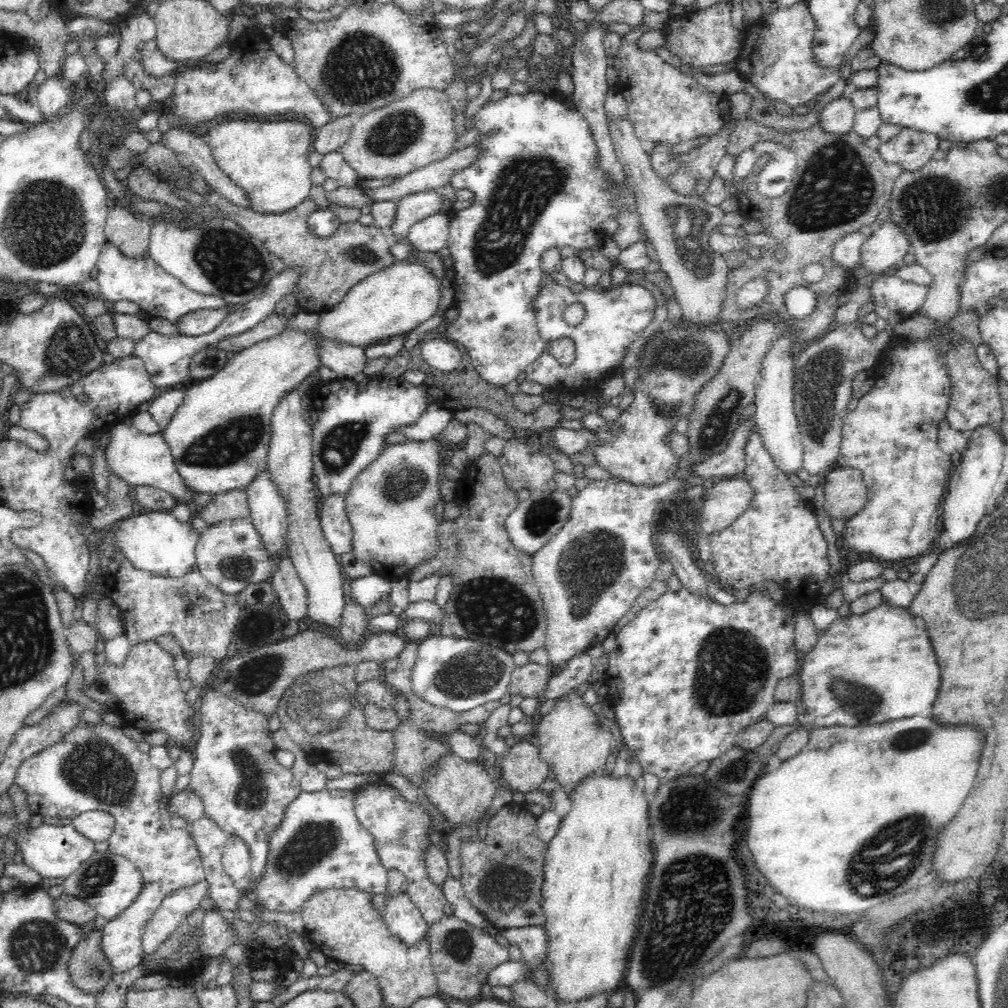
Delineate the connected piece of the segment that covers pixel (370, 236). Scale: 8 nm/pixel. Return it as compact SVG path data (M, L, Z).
M309 197L305 202L297 207L291 208L289 211L278 213L276 215L260 215L250 208L242 208L238 204L228 204L222 208L224 214L232 219L238 226L241 226L252 238L258 240L259 243L269 250L272 256L282 259L288 271L296 271L297 281L291 288L292 294L296 297L298 308L300 311L308 311L317 313L336 305L351 288L352 285L358 284L360 280L364 280L366 276L379 272L397 262L396 258L390 253L390 246L395 244L392 236L385 230L375 227L374 225L362 225L357 221L340 223L336 232L328 238L318 238L308 230L308 216L316 210L317 207Z

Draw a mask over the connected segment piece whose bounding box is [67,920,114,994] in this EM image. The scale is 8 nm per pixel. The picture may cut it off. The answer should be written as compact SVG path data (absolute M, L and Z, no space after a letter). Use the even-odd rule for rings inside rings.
M96 921L97 927L86 932L84 938L74 947L67 966L74 986L92 994L100 992L114 975L109 972L109 966L99 952L102 922Z

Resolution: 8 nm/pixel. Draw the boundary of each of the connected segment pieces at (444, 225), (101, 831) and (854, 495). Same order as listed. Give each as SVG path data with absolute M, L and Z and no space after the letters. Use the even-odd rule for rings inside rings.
M436 213L416 221L407 230L406 240L423 252L437 253L446 246L449 235L449 213Z
M91 809L71 819L71 824L82 836L96 842L106 842L115 827L114 817L104 809Z
M839 467L824 476L824 508L832 518L846 522L867 501L867 486L862 471L857 468Z

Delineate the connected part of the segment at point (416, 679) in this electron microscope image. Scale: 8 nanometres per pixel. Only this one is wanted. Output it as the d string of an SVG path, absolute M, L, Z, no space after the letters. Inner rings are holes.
M430 636L418 642L419 652L412 672L413 692L434 707L446 707L454 712L466 712L488 702L500 700L509 692L511 677L517 668L514 657L506 650L470 638Z

